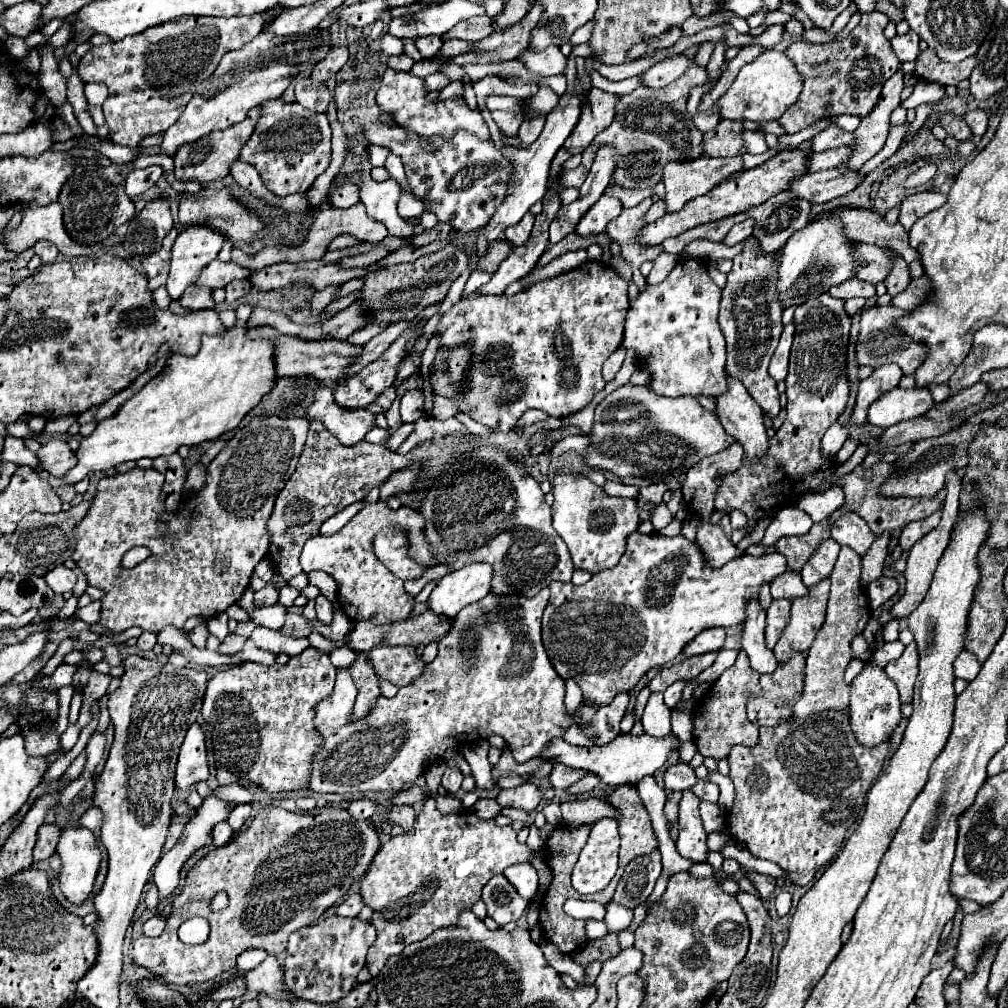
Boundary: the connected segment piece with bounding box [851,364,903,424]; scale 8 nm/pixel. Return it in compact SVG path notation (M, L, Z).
M883 364L877 368L869 378L865 378L859 384L859 394L857 394L857 404L851 416L853 424L863 424L867 420L867 410L869 406L881 398L883 394L895 390L899 386L899 380L903 378L903 372L897 364Z

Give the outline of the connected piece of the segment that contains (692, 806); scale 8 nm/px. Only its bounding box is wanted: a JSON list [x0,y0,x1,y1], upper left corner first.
[677,790,707,862]

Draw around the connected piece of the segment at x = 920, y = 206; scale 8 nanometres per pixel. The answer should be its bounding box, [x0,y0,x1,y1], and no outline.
[899,192,947,230]

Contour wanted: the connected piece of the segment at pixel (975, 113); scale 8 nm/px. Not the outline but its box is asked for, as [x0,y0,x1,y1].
[965,110,989,136]

